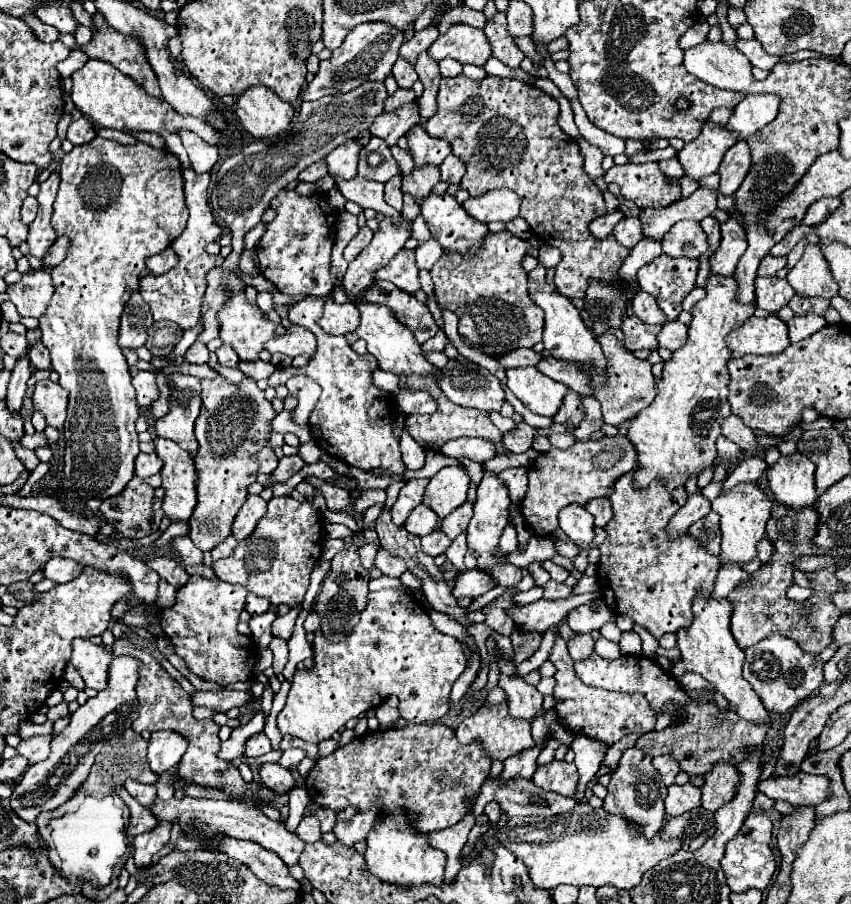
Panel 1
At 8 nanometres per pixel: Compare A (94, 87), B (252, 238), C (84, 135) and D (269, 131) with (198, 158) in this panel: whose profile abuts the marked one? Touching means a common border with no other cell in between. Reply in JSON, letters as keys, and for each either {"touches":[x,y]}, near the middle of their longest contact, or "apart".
{"A":{"touches":[197,136]},"B":"apart","C":"apart","D":"apart"}

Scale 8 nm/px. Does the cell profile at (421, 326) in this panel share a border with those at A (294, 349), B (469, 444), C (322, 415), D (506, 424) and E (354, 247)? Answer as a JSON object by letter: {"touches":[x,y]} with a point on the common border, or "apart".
{"A":"apart","B":"apart","C":"apart","D":"apart","E":"apart"}

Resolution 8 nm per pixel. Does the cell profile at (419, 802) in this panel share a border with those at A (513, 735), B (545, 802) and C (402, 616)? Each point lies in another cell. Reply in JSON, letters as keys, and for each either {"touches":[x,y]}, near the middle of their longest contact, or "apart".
{"A":{"touches":[473,741]},"B":{"touches":[480,787]},"C":{"touches":[423,723]}}

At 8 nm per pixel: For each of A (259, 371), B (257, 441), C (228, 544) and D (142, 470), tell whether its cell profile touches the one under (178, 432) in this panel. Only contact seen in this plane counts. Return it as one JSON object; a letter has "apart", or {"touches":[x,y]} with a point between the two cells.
{"A":"apart","B":{"touches":[197,417]},"C":"apart","D":"apart"}

